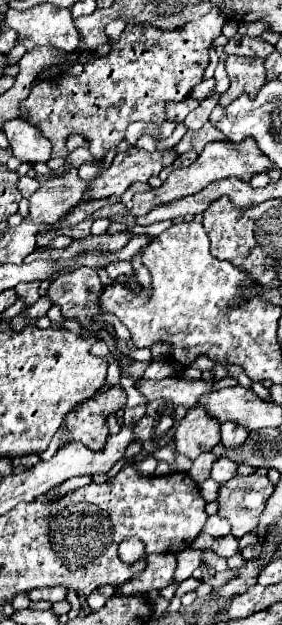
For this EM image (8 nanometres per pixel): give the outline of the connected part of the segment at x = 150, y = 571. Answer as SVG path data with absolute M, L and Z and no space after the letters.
M149 554L145 556L145 570L135 580L121 586L123 594L145 594L151 590L161 590L173 582L173 572L177 568L175 554Z

